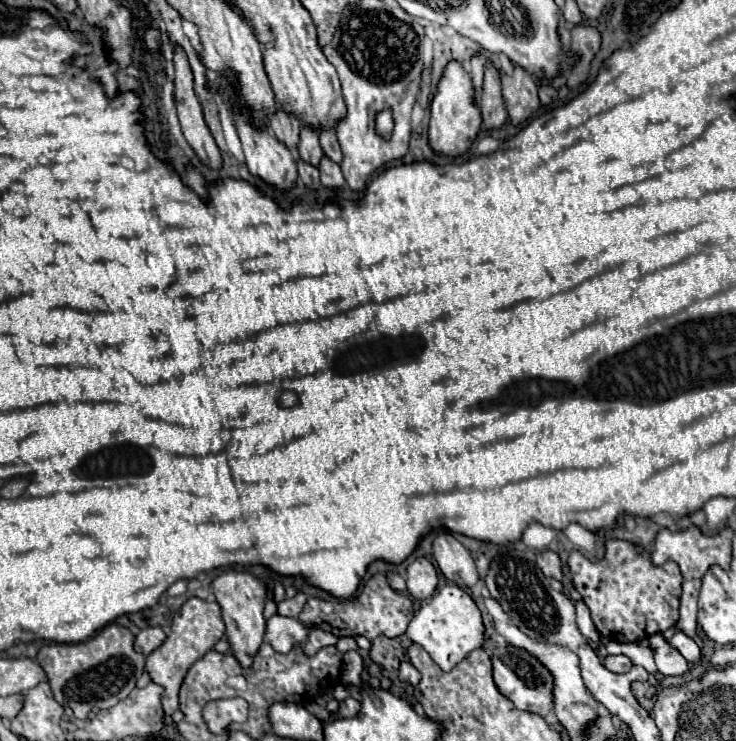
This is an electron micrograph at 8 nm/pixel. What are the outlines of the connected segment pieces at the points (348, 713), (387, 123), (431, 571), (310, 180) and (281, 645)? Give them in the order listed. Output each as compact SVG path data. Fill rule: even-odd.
M347 697L341 701L341 707L339 707L339 717L355 717L361 709L361 703L355 701L353 697Z
M383 109L375 115L375 131L379 137L389 139L391 131L393 131L393 117L391 117L391 109Z
M425 557L415 559L407 567L407 591L411 593L411 597L425 601L433 595L435 587L437 587L437 571L433 563Z
M297 159L297 167L299 167L299 177L301 177L301 181L307 185L307 187L311 187L311 189L319 189L321 187L321 183L319 183L319 169L317 167L313 167L313 165L309 165L309 163L305 163L305 161L301 161L301 159Z
M275 613L267 621L267 639L281 653L289 653L295 645L303 643L311 631L313 627L301 623L297 617L281 617Z

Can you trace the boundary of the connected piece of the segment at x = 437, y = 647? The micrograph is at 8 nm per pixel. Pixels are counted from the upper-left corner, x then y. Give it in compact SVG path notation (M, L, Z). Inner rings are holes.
M452 582L441 587L437 595L433 595L427 603L423 603L407 627L407 637L413 643L421 645L443 671L451 671L473 649L479 649L483 645L483 635L485 627L481 621L481 611L477 609L469 593L465 593Z

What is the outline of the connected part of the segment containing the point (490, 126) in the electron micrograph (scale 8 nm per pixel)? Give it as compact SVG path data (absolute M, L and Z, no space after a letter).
M491 65L485 67L485 83L483 83L483 91L481 91L481 117L483 117L485 131L499 129L507 121L499 75Z

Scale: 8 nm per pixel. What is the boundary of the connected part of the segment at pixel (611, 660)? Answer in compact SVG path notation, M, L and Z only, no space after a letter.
M609 655L607 659L605 659L605 667L609 669L609 671L613 671L613 673L627 673L629 669L631 669L631 661L629 661L629 657L625 657L625 655Z

